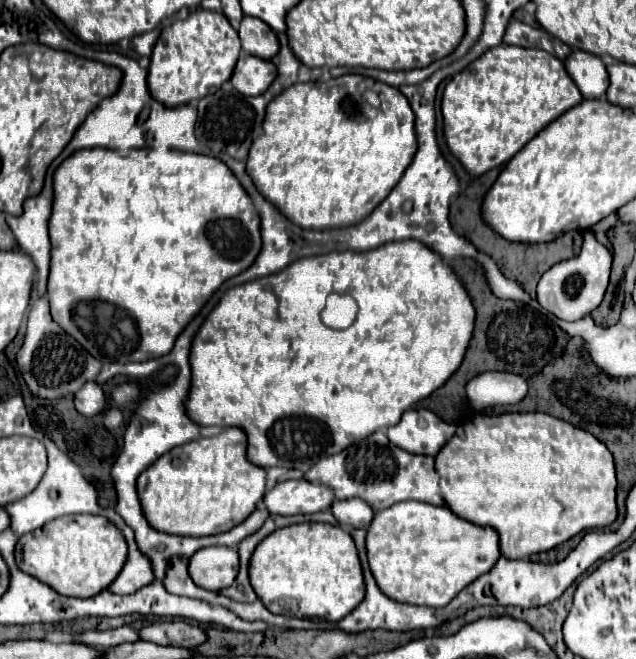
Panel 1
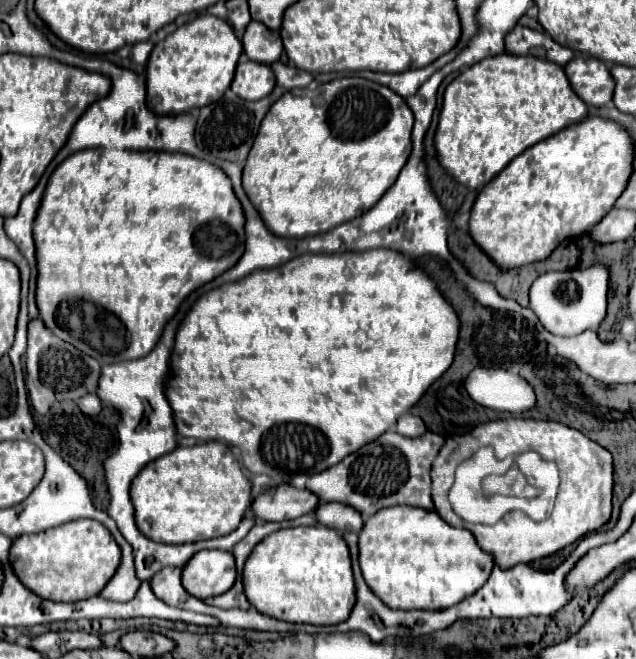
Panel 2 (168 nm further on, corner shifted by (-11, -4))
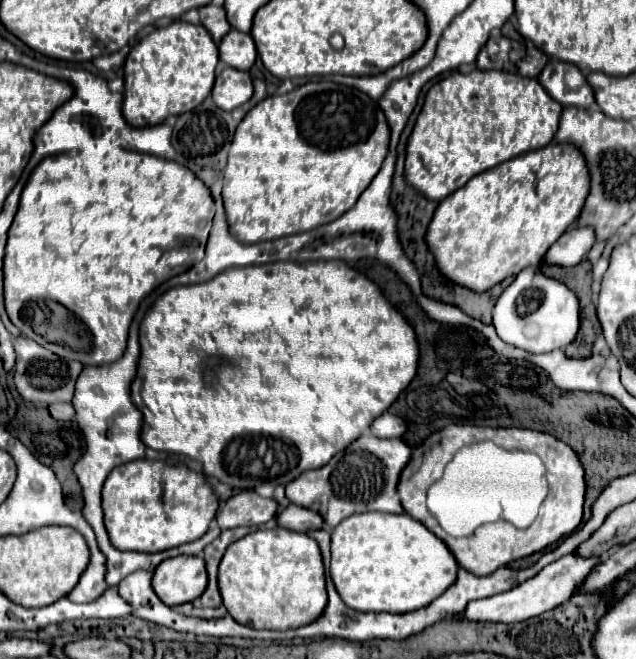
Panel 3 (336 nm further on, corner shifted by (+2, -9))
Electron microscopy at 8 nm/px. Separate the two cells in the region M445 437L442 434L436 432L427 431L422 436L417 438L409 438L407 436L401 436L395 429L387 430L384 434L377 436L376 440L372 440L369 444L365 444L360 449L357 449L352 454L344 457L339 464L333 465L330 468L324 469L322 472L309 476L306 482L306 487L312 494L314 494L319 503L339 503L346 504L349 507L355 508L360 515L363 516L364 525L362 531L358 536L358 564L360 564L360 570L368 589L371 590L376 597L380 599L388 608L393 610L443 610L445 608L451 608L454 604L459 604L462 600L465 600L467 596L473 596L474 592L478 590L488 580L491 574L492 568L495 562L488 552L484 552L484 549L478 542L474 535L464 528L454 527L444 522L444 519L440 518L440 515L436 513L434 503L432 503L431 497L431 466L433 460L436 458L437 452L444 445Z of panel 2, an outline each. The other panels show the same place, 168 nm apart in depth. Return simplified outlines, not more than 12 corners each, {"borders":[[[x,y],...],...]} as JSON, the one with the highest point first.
{"borders":[[[387,430],[309,476],[319,503],[435,510],[445,437]],[[435,510],[365,519],[358,564],[393,610],[473,596],[495,562]]]}

